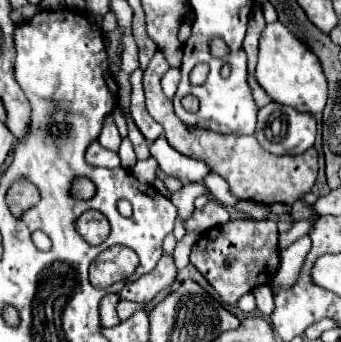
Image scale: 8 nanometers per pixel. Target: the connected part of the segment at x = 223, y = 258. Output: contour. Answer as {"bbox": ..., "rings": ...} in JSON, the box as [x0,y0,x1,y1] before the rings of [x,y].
{"bbox":[190,218,280,304],"rings":[[[238,218],[218,228],[204,230],[190,254],[190,262],[216,288],[224,302],[236,304],[244,292],[260,284],[268,284],[276,276],[280,264],[276,222],[274,220],[256,222],[250,218]]]}

